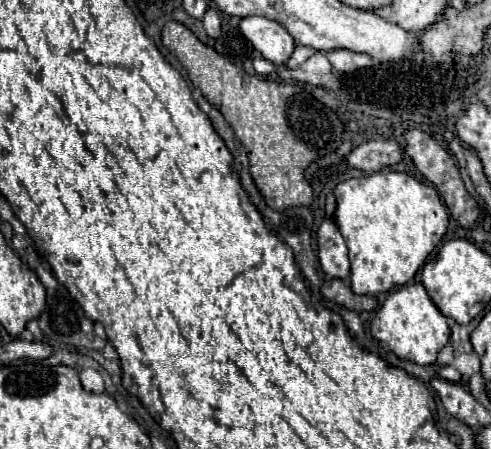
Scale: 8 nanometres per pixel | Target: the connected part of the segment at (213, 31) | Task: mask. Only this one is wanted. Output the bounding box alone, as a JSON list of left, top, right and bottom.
[202,8,220,38]

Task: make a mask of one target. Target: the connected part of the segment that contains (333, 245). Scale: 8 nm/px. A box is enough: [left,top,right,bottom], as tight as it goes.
[316,220,350,278]

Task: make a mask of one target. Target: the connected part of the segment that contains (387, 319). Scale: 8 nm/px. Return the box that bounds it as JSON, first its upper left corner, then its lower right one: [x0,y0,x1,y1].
[370,282,450,366]

